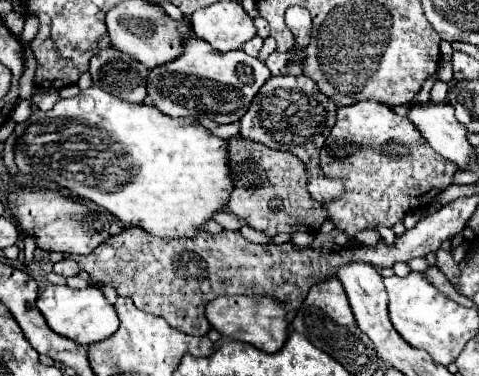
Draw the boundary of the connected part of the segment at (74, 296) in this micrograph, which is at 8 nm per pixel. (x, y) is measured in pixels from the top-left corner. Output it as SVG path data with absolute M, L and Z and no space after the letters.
M49 284L41 292L41 296L37 300L37 308L39 308L47 326L53 332L57 332L65 338L71 338L81 346L105 340L111 334L115 334L117 328L119 328L119 318L117 318L115 308L105 300L105 296L101 294L101 290L97 286L89 286L89 288L83 288L83 290L73 290L65 284L63 286Z

